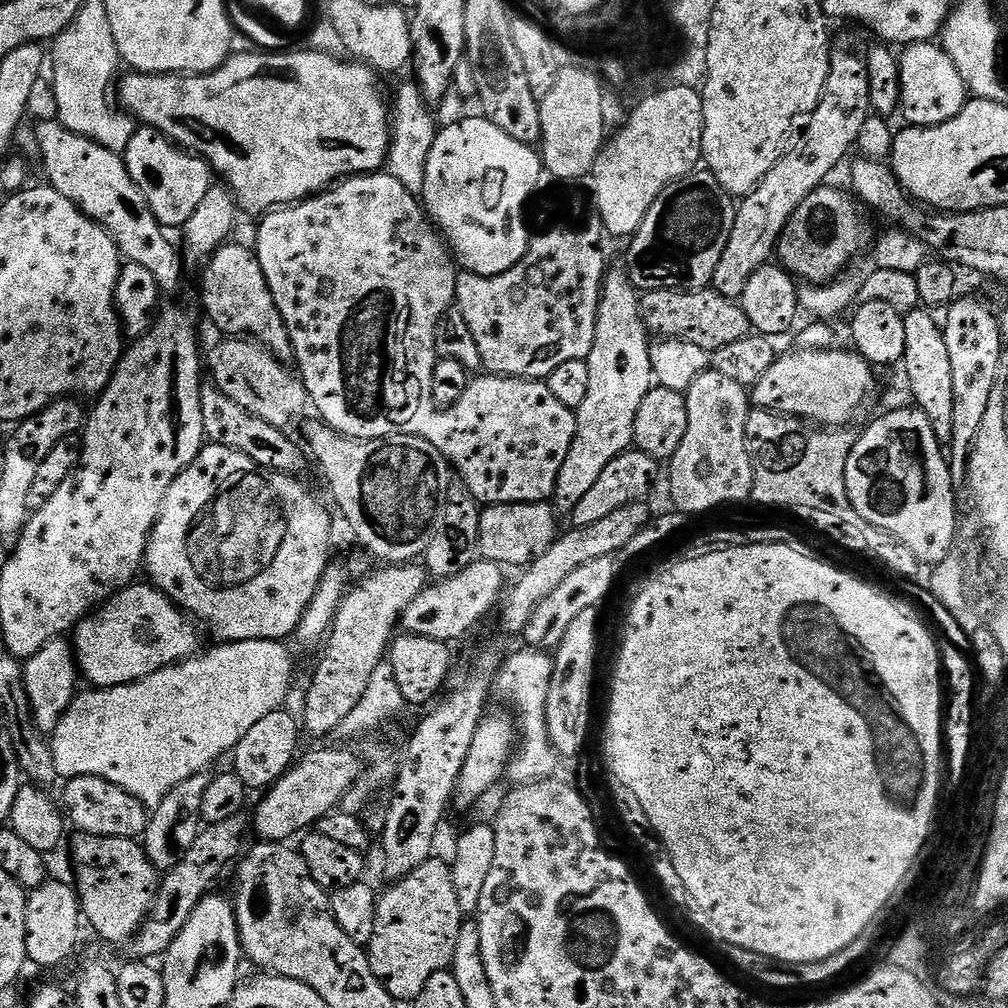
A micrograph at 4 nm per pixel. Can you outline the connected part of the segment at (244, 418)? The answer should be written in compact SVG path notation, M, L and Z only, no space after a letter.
M211 382L201 383L200 405L202 406L202 426L204 427L207 443L238 450L242 454L250 457L260 468L266 468L273 472L300 474L296 472L303 470L305 449L303 447L300 449L299 446L288 437L289 433L285 431L285 429L275 428L274 426L270 426L270 422L262 422L262 418L251 416L245 408L238 406L238 402L234 402L226 394L222 394L217 384Z

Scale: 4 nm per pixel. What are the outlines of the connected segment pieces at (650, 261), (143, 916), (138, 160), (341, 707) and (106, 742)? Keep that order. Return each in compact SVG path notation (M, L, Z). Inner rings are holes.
M697 170L685 176L661 194L650 206L646 218L642 218L642 226L638 226L635 236L631 237L628 248L628 265L626 271L636 291L657 292L698 292L709 287L714 278L714 270L718 270L718 261L726 250L726 242L730 242L730 230L734 230L737 201L707 170Z
M73 835L72 872L76 875L74 887L80 897L80 907L85 921L92 923L92 928L104 940L112 944L124 944L133 939L148 919L153 904L156 903L158 873L149 862L143 847L136 840L126 838L102 838L101 836Z
M137 127L134 138L130 138L130 146L126 146L122 155L130 178L134 178L134 186L142 190L156 221L168 230L183 229L214 183L212 165L207 160L181 150L157 128Z
M389 565L345 595L304 696L302 724L307 731L309 728L316 736L328 736L335 728L347 725L350 714L362 702L362 694L366 694L366 686L370 686L374 670L385 663L406 607L428 586L426 578L423 565Z
M247 640L237 644L224 642L216 646L220 648L206 653L205 656L197 654L190 660L182 660L170 668L155 672L144 680L135 680L132 684L123 684L117 688L92 690L89 691L89 696L77 695L76 699L72 701L68 713L60 719L56 731L50 736L57 777L97 776L98 778L106 778L110 782L122 786L130 794L134 794L134 798L141 800L149 809L156 808L158 802L162 802L162 798L166 798L166 794L170 790L174 790L174 786L178 786L178 782L186 782L186 778L196 776L199 772L208 772L211 769L211 764L219 756L225 755L224 757L227 757L235 749L238 741L246 738L250 726L254 726L260 719L266 718L266 714L279 712L287 705L284 703L287 702L288 691L292 688L292 652L287 648L288 646L287 643L278 640Z

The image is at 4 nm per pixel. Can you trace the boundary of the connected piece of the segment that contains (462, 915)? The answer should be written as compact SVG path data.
M433 858L422 862L418 870L414 870L406 878L393 883L392 888L379 893L376 902L376 921L374 934L366 945L370 970L382 982L382 986L397 1002L415 1002L418 994L426 990L426 982L434 978L434 974L451 969L454 958L454 946L458 946L460 927L466 923L466 913L458 902L458 890L454 890L452 866L447 859Z

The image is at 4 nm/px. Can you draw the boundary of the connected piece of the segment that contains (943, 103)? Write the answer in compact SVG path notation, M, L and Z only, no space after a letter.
M936 42L907 45L899 53L900 91L899 111L909 125L914 128L929 128L938 126L942 122L950 122L963 110L970 99L968 87L964 85L962 74L958 74L958 66L950 62L950 54L944 52L943 47Z

